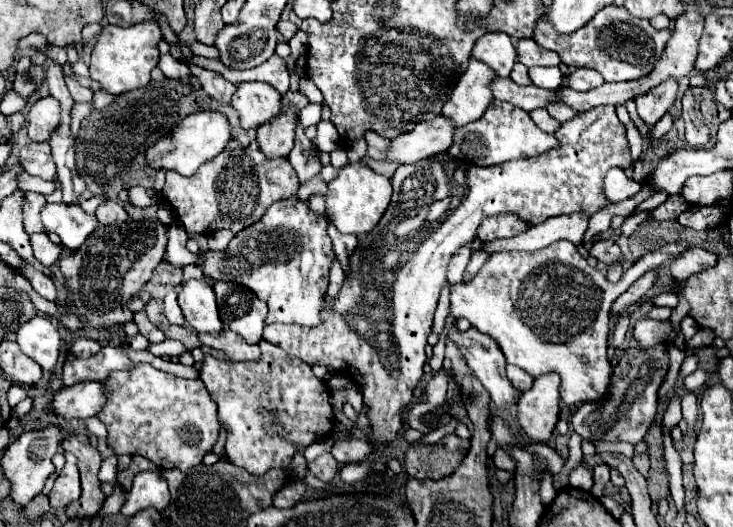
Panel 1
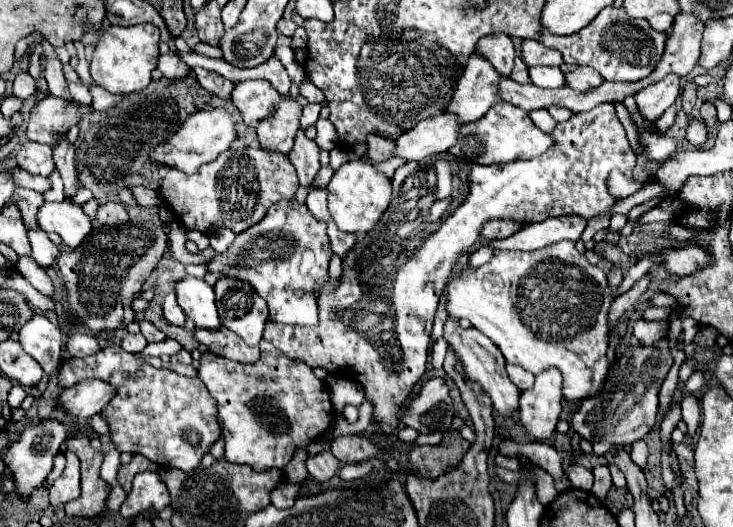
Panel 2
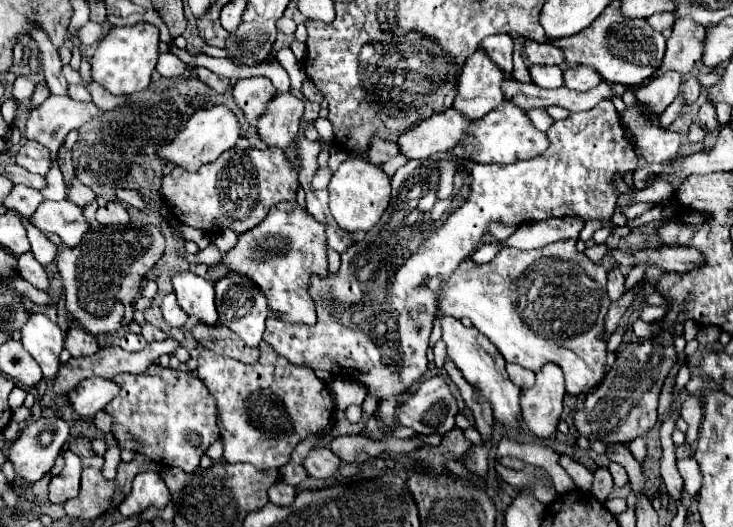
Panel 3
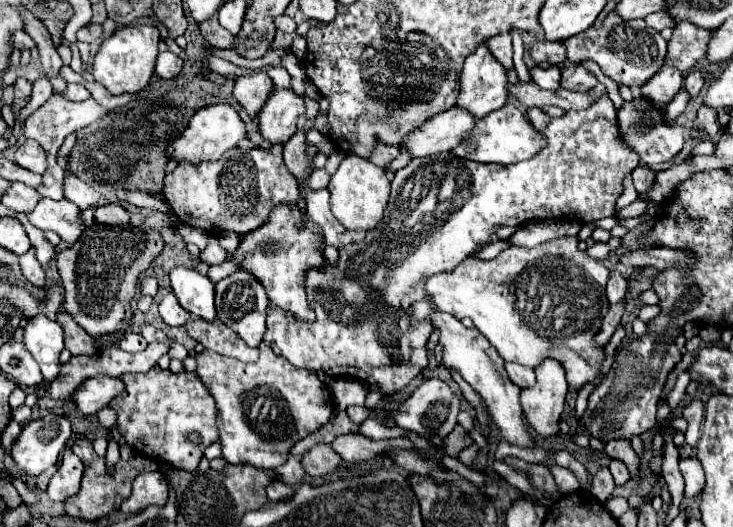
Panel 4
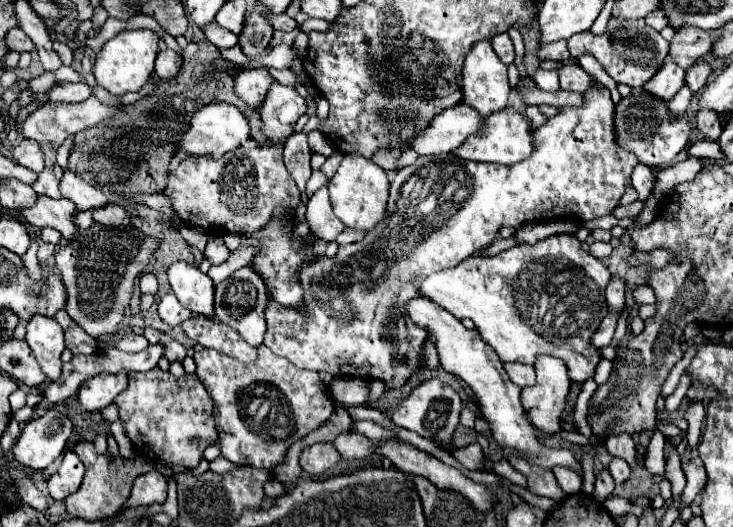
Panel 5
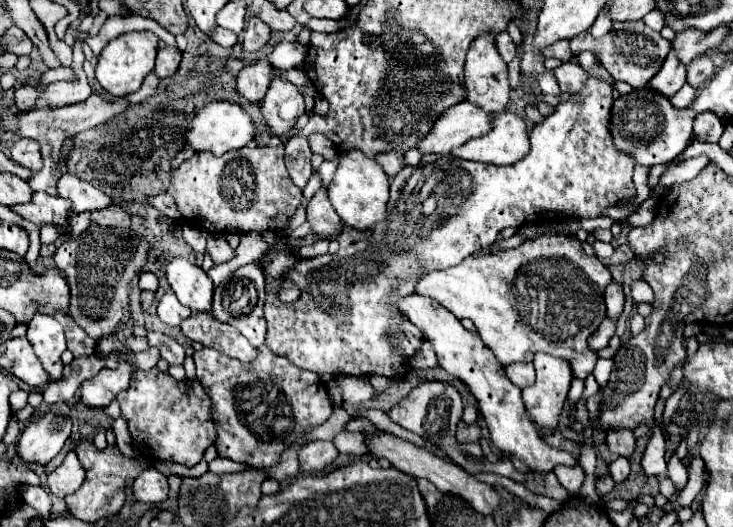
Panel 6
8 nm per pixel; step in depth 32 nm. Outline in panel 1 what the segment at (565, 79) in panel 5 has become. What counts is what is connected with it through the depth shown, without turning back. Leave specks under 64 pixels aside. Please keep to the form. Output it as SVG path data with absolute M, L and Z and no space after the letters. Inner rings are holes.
M576 68L568 78L570 78L570 88L578 92L588 92L604 84L604 78L598 72L592 72L590 68Z

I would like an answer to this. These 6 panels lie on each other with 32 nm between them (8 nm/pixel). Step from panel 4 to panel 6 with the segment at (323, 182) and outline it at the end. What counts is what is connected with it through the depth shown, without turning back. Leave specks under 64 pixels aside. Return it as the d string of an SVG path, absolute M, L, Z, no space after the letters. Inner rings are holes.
M314 172L314 174L312 174L312 178L308 180L306 188L302 190L302 192L304 192L304 200L306 200L306 202L308 202L308 200L312 198L312 194L314 194L314 192L316 192L316 190L322 186L322 180L320 180L320 178L322 178L322 176L320 176L318 172Z

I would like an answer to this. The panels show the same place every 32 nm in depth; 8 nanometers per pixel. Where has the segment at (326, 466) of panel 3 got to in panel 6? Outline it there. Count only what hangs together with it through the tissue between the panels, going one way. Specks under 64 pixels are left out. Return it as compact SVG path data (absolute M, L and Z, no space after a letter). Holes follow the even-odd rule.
M312 442L300 450L300 468L308 474L314 474L334 464L338 456L340 454L332 442Z

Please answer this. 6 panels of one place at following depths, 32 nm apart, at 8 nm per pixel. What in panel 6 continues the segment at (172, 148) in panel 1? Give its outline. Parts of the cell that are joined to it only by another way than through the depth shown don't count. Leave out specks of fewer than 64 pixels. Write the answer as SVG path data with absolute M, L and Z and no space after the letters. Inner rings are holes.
M210 102L202 110L198 110L198 114L194 116L192 128L186 134L184 146L192 148L194 152L212 152L216 156L222 156L222 154L226 154L230 150L238 150L238 148L246 146L248 142L252 142L254 130L256 128L252 124L252 118L238 104Z

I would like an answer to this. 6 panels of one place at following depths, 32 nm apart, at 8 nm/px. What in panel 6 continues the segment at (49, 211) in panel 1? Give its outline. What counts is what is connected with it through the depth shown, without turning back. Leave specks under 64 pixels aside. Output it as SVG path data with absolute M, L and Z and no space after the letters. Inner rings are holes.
M34 192L32 202L24 204L24 206L14 206L12 212L20 214L24 220L34 222L36 226L44 226L44 224L60 226L64 230L64 234L68 234L72 202L68 202L64 198L48 196L46 192Z

